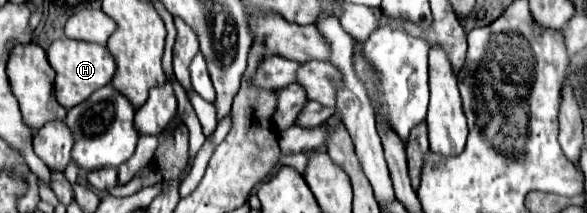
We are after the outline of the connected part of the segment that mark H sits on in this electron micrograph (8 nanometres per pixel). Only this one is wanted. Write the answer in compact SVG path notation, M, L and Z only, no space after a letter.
M60 38L50 44L46 54L48 54L50 66L56 72L56 82L54 82L56 98L66 110L84 102L98 88L110 84L114 70L116 70L116 64L114 64L114 58L110 56L110 52L104 46L92 44L92 42L78 42L78 40L70 40L70 38Z

